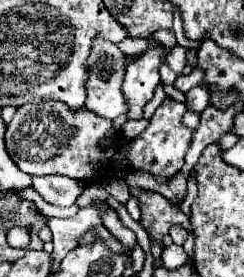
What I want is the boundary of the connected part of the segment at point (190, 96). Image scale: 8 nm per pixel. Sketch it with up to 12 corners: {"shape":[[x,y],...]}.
{"shape":[[194,86],[186,94],[188,112],[200,114],[208,106],[206,88]]}

